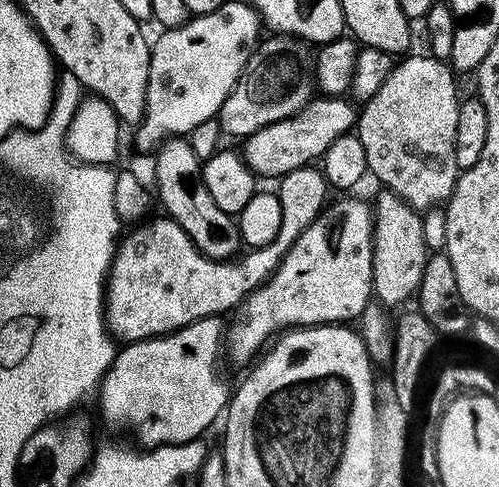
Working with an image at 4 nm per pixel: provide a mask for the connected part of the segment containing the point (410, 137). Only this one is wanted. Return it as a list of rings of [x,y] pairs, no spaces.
[[[436,56],[409,57],[402,57],[394,65],[383,88],[379,88],[379,92],[360,107],[355,135],[366,152],[368,173],[374,174],[384,189],[398,194],[414,210],[424,212],[440,207],[453,195],[459,173],[455,160],[455,128],[459,125],[461,102],[457,98],[454,71],[442,59]]]

